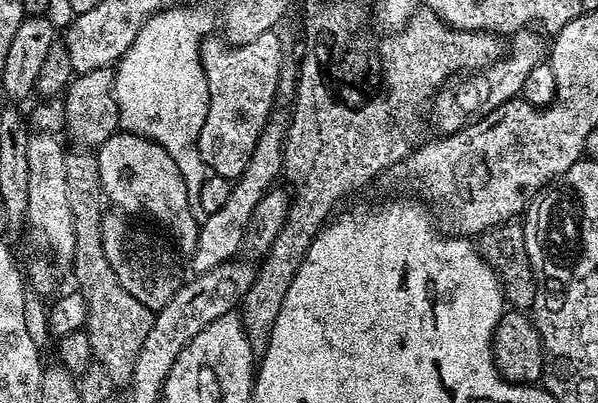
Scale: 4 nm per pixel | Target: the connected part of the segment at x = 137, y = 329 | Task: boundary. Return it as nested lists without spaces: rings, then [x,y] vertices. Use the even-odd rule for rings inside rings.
[[[90,150],[67,151],[64,162],[64,186],[68,186],[68,207],[72,210],[72,234],[76,234],[74,251],[74,280],[77,291],[86,303],[86,327],[91,342],[93,359],[108,372],[115,386],[130,383],[140,346],[148,338],[146,328],[152,330],[153,312],[142,312],[138,301],[120,286],[116,274],[105,258],[101,241],[101,220],[104,213],[104,193],[100,182],[100,166],[97,155]]]

